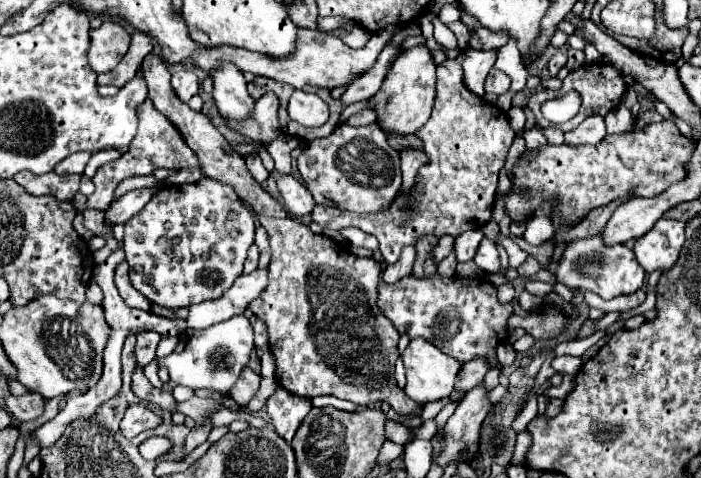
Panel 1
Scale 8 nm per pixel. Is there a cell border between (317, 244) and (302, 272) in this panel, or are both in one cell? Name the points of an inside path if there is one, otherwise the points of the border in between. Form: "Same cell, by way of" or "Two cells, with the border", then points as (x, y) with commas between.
Same cell, by way of (300, 253)

